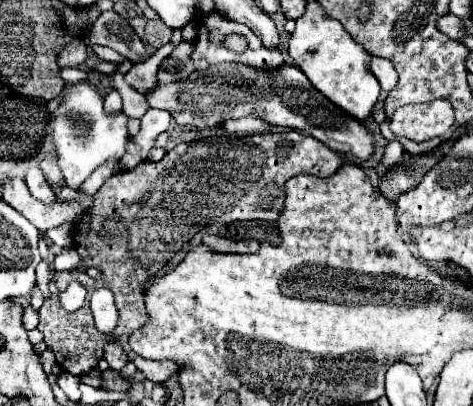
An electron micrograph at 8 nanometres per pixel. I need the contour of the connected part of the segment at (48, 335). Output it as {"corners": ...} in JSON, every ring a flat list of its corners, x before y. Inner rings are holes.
{"corners":[[50,295,44,305,40,307,40,323,38,323,38,331,42,331,44,335,44,343,48,345,48,349,54,351,56,355,56,363,62,365,64,361,72,361,76,365,76,371,82,375,82,373,88,373,92,371,98,361,102,359,104,355,104,343,110,341,110,335,104,335,100,333,96,327,94,327,94,319,92,319,92,311,88,307,88,299,84,303,82,309,74,311,74,313,66,313,58,301,58,295]]}

